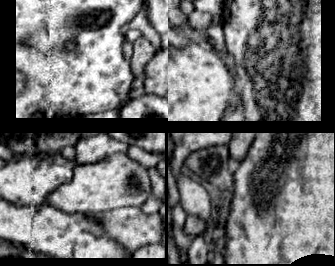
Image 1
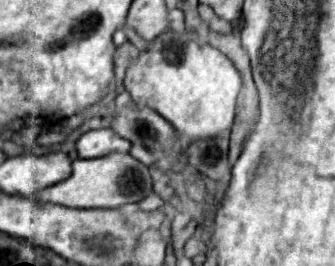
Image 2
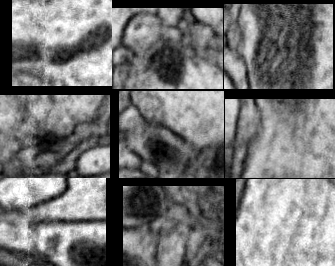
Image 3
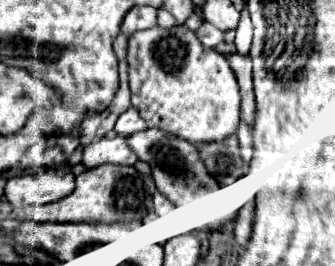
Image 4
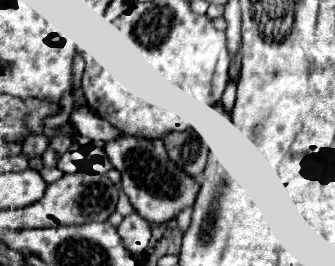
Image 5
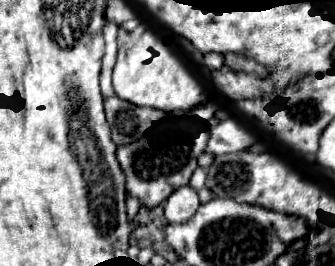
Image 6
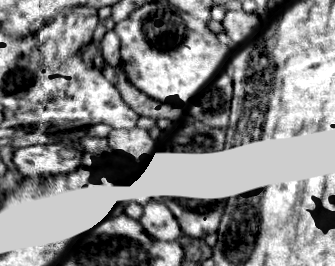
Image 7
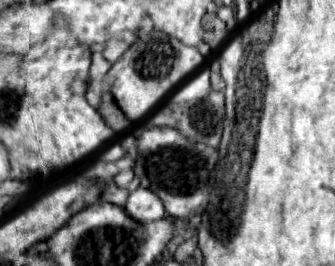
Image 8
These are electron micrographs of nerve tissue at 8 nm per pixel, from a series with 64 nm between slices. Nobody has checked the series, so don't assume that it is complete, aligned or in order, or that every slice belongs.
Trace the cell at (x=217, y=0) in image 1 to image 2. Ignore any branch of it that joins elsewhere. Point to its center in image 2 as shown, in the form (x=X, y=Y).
(x=231, y=10)

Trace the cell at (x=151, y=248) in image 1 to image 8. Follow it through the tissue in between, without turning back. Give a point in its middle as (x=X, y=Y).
(x=142, y=204)

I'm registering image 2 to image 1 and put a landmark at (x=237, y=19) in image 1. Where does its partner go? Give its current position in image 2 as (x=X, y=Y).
(x=254, y=23)

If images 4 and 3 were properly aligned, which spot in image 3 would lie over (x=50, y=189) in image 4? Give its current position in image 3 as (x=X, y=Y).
(x=41, y=188)

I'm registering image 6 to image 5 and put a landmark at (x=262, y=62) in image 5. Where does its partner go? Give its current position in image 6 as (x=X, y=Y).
(x=78, y=73)

